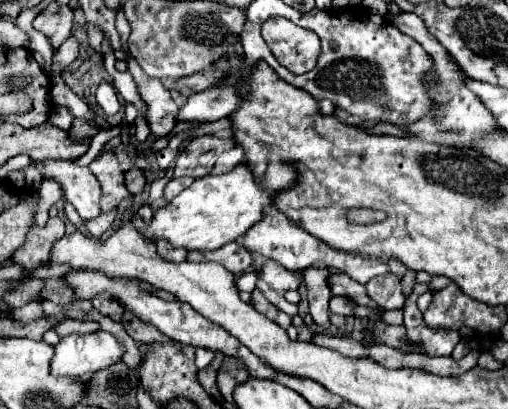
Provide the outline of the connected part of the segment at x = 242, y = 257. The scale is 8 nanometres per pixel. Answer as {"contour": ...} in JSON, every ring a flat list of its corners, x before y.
{"contour":[[238,242,224,244,224,248,218,248,216,252,188,252,186,260,214,260,226,270,246,270,252,264,250,252]]}

